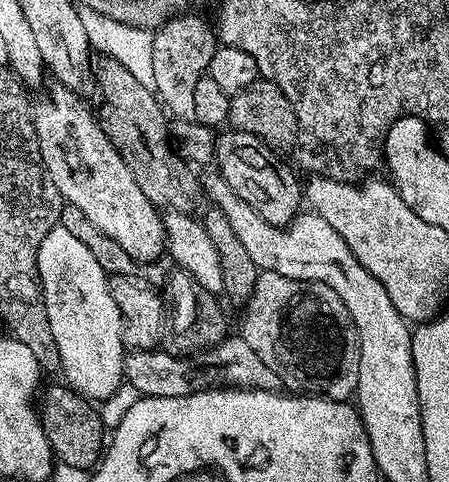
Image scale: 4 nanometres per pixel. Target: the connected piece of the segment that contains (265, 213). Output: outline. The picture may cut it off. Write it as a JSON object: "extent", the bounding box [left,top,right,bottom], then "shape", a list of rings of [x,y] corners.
{"extent":[214,129,303,228],"shape":[[[234,129],[226,131],[218,136],[214,149],[218,173],[265,222],[284,228],[300,212],[303,203],[302,184],[298,183],[292,169],[282,162],[284,160],[256,139],[255,135]]]}

